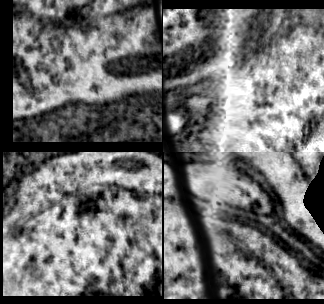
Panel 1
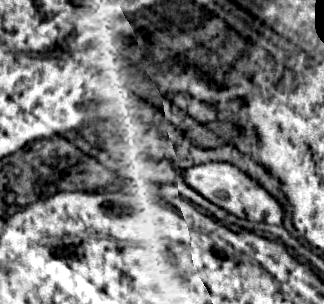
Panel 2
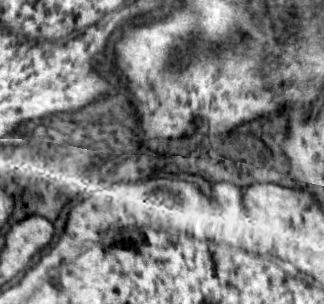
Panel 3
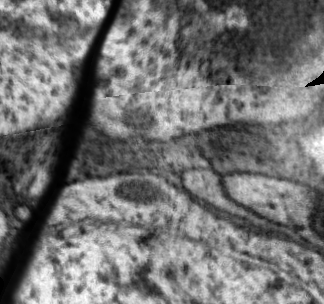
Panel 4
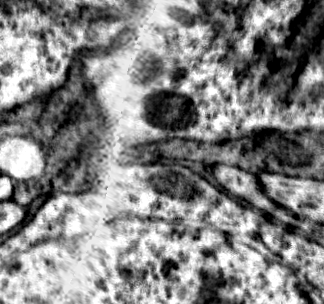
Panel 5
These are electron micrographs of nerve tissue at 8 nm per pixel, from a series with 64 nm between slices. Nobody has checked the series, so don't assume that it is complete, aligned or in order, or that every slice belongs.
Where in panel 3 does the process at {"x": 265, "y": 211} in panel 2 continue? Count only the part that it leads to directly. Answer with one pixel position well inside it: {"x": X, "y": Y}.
{"x": 296, "y": 212}

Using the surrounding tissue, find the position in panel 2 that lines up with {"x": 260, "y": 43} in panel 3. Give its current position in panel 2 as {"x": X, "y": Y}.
{"x": 238, "y": 28}

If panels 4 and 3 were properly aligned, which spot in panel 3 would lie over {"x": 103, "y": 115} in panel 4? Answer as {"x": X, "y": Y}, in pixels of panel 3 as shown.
{"x": 133, "y": 130}

